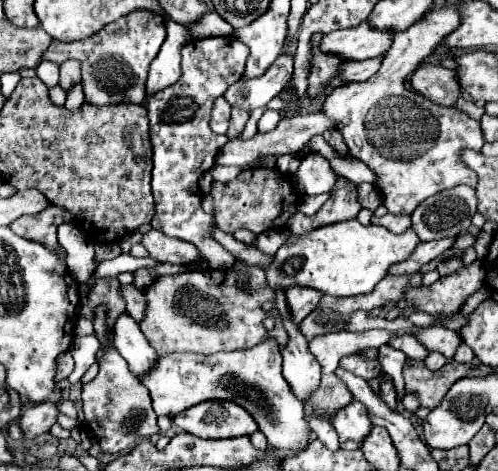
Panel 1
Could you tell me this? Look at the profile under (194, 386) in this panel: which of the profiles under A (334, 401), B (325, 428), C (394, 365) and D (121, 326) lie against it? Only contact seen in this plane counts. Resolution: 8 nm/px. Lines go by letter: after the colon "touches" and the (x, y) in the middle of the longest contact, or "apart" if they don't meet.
A: touches (304, 413)
B: touches (310, 429)
C: apart
D: touches (151, 368)

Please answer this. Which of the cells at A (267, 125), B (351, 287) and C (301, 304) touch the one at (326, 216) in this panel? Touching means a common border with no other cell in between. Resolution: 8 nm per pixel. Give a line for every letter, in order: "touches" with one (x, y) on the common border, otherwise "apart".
A: apart
B: touches (338, 221)
C: apart

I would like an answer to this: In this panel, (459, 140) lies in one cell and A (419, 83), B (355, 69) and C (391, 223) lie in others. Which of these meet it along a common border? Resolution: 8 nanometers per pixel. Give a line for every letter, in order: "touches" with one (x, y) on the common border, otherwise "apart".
A: touches (430, 100)
B: touches (372, 75)
C: touches (399, 214)

